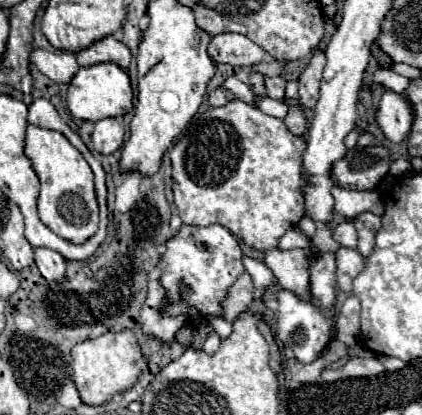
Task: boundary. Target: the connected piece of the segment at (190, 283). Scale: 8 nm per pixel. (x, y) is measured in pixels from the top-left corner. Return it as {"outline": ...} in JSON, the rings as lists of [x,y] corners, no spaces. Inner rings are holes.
{"outline":[[[183,225],[181,231],[165,243],[165,267],[161,275],[161,285],[167,289],[169,305],[163,309],[167,315],[189,313],[189,321],[199,321],[203,315],[221,315],[221,299],[227,295],[227,289],[235,279],[245,273],[241,263],[239,241],[221,225],[193,227]]]}

